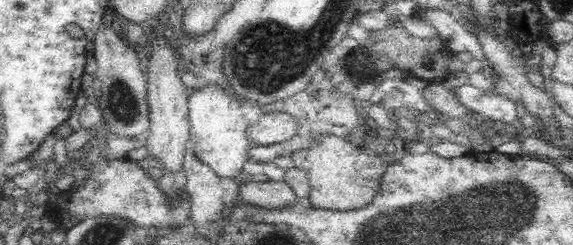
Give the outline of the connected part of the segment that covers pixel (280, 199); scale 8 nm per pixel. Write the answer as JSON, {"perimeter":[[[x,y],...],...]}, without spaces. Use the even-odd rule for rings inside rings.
{"perimeter":[[[240,181],[236,185],[236,193],[243,201],[262,206],[263,208],[279,208],[299,201],[291,187],[283,181]]]}

